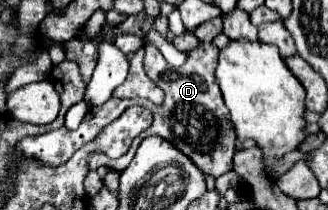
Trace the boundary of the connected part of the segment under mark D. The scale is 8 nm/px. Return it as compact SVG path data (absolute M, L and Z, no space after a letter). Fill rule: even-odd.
M152 43L144 45L144 69L148 77L154 77L156 85L164 91L162 105L146 105L154 113L154 125L146 135L166 139L186 157L190 157L204 175L212 177L232 171L232 157L236 151L234 125L212 73L212 69L216 69L216 53L218 49L212 43L200 43L198 49L188 53L188 61L176 69L164 61L162 53Z

